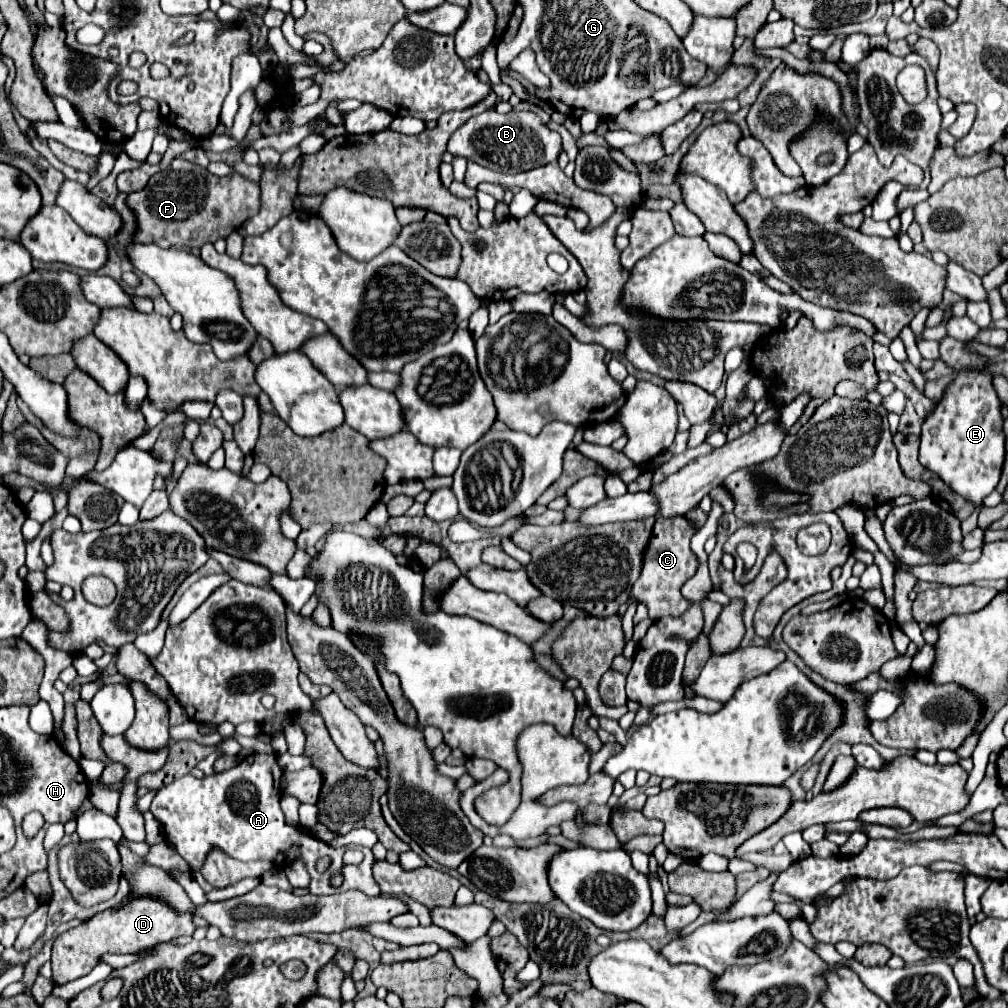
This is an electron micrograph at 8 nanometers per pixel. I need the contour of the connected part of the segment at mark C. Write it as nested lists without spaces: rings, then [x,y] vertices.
[[[685,516],[657,518],[655,522],[653,536],[645,552],[641,576],[633,586],[633,596],[649,608],[651,620],[659,620],[663,616],[681,616],[687,610],[687,600],[681,594],[681,586],[685,584],[685,580],[695,576],[699,566],[697,556],[689,548],[693,534],[695,534],[695,528]]]

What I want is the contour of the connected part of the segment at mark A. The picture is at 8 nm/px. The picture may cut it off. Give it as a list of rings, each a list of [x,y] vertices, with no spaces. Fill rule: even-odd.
[[[253,754],[243,758],[237,766],[215,772],[211,776],[195,778],[191,774],[171,782],[169,786],[161,788],[151,802],[151,812],[161,822],[165,840],[171,842],[179,856],[189,864],[203,864],[207,858],[207,844],[209,850],[223,850],[235,860],[249,862],[249,860],[271,860],[275,862],[281,852],[285,852],[285,864],[293,860],[303,860],[307,870],[311,872],[311,894],[333,894],[343,890],[361,890],[367,896],[379,896],[379,884],[373,878],[373,864],[375,856],[371,848],[359,848],[365,858],[361,864],[343,864],[345,848],[329,848],[325,842],[317,840],[315,836],[303,834],[299,828],[289,826],[281,812],[281,788],[275,778],[275,772],[283,772],[277,754]],[[321,856],[329,856],[331,864],[325,872],[317,870],[317,860]],[[343,870],[345,882],[341,888],[333,888],[329,878],[333,872]]]

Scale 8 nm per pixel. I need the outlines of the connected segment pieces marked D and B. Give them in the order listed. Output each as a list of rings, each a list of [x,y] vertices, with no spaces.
[[[133,900],[131,904],[125,904],[119,910],[115,908],[115,912],[105,910],[55,938],[51,956],[55,984],[61,986],[89,974],[97,966],[99,956],[105,952],[137,954],[161,942],[169,942],[179,936],[191,936],[193,932],[195,926],[191,922],[191,916],[179,916],[177,912],[171,912],[171,908],[155,900]]]
[[[487,110],[479,116],[469,118],[461,128],[457,128],[447,144],[447,152],[453,156],[461,156],[465,160],[473,160],[479,166],[491,168],[503,174],[519,174],[531,168],[549,164],[557,160],[561,152],[561,136],[549,130],[535,114],[529,110],[499,114],[497,110]]]

